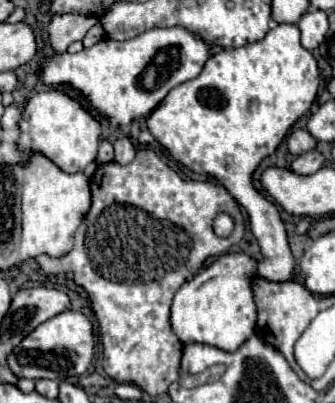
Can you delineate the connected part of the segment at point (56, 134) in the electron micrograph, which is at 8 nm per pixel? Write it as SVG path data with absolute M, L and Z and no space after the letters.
M46 89L36 93L26 103L20 119L20 131L22 131L22 137L18 141L18 147L24 153L40 151L62 171L80 173L92 161L96 161L102 125L78 99L68 97L60 89Z

